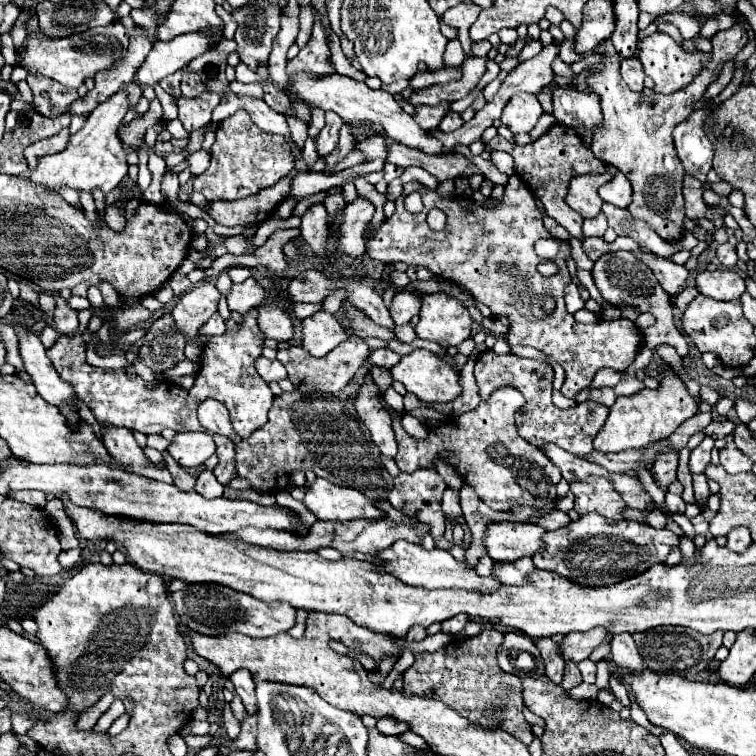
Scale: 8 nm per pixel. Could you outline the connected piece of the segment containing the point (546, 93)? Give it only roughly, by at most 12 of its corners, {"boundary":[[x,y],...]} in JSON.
{"boundary":[[555,80],[543,88],[537,98],[547,114],[551,114],[551,90],[561,88]]}

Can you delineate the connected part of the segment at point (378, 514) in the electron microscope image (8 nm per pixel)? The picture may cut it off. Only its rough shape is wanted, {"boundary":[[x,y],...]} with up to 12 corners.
{"boundary":[[317,478],[303,504],[319,520],[383,518],[367,496]]}

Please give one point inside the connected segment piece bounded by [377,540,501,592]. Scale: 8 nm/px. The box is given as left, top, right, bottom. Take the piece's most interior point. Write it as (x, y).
(435, 568)

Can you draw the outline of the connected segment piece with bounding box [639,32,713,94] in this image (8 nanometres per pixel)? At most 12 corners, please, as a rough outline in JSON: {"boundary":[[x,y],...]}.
{"boundary":[[661,32],[641,42],[639,60],[657,94],[691,84],[713,56],[687,52]]}

